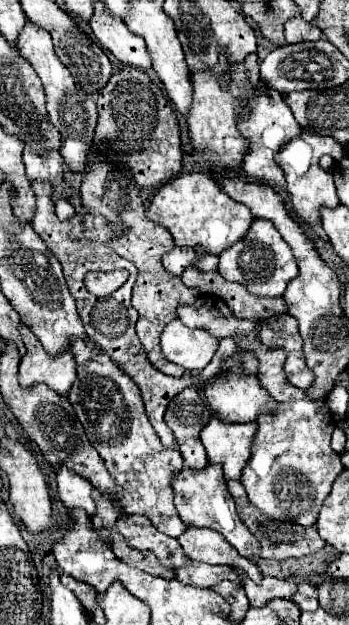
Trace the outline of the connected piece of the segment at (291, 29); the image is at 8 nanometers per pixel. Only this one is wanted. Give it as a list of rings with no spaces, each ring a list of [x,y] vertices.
[[[295,17],[293,21],[285,23],[285,39],[287,39],[287,43],[319,41],[321,39],[321,29],[303,21],[301,17]]]

